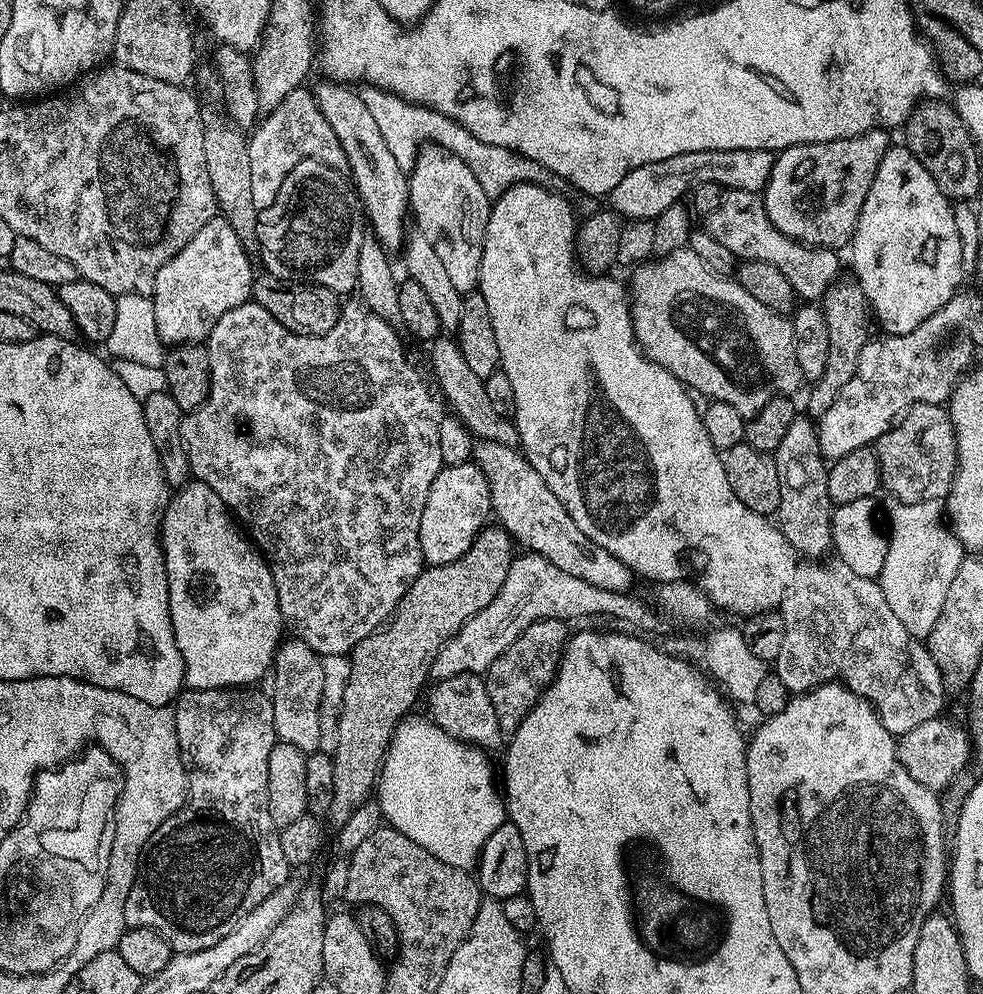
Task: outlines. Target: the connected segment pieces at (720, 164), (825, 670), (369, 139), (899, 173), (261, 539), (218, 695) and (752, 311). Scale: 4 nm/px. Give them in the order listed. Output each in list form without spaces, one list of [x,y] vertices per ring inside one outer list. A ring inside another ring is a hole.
[[[766,150],[684,151],[671,158],[635,167],[608,195],[611,209],[627,221],[655,220],[670,206],[679,203],[698,186],[714,182],[729,191],[746,190],[760,194],[773,172],[775,153]]]
[[[804,558],[797,563],[794,582],[788,584],[778,611],[784,619],[786,639],[774,662],[774,674],[782,678],[790,694],[808,692],[819,684],[843,682],[851,692],[872,703],[886,730],[897,738],[914,730],[914,726],[922,726],[922,722],[935,720],[943,713],[940,711],[944,708],[946,685],[940,667],[928,651],[927,643],[912,636],[910,630],[898,622],[876,580],[854,574],[854,570],[850,570],[850,566],[838,558]]]
[[[344,82],[323,83],[314,88],[314,95],[326,122],[330,122],[330,130],[338,134],[338,142],[348,159],[347,171],[360,198],[371,235],[375,236],[385,249],[399,249],[406,240],[404,223],[407,220],[409,223],[410,220],[409,173],[404,172],[394,159],[394,154],[390,154],[366,102],[362,102],[359,91]]]
[[[903,146],[889,147],[887,154],[878,166],[878,174],[874,174],[874,182],[870,182],[870,194],[866,194],[866,202],[862,202],[862,210],[858,214],[856,223],[856,234],[850,241],[852,266],[856,270],[854,279],[862,286],[864,297],[868,300],[868,306],[875,323],[877,320],[884,327],[883,331],[887,335],[905,336],[910,334],[910,330],[918,330],[918,326],[922,326],[922,322],[926,322],[926,318],[930,318],[930,314],[938,314],[938,310],[942,310],[942,306],[946,306],[946,302],[950,302],[950,298],[954,298],[961,291],[960,279],[964,276],[964,244],[960,241],[960,228],[956,225],[956,216],[952,213],[952,208],[954,208],[953,201],[944,195],[938,182],[934,182],[930,170],[926,170],[926,166],[922,166],[918,162],[918,158],[914,158],[910,149]]]
[[[353,298],[340,310],[340,317],[325,336],[299,336],[294,334],[278,318],[274,318],[262,306],[249,302],[222,314],[214,330],[206,341],[210,354],[210,390],[206,402],[193,412],[185,415],[180,424],[182,442],[186,446],[188,461],[195,479],[200,480],[228,507],[229,512],[247,531],[260,555],[268,563],[274,586],[278,590],[280,618],[285,625],[292,627],[291,635],[306,643],[325,656],[348,656],[371,632],[384,627],[395,612],[398,602],[410,590],[414,578],[424,571],[424,555],[420,549],[420,527],[422,510],[426,510],[426,494],[434,478],[438,478],[441,468],[445,467],[442,450],[438,446],[438,426],[446,415],[446,408],[438,399],[437,393],[428,389],[420,372],[408,361],[404,353],[401,333],[387,320],[383,320],[364,304],[363,300]]]
[[[256,686],[211,688],[210,690],[188,688],[181,691],[174,701],[180,757],[188,775],[188,798],[184,805],[170,818],[166,818],[166,822],[162,822],[162,826],[158,826],[158,830],[154,830],[154,834],[150,834],[150,838],[144,843],[144,853],[140,855],[140,869],[134,878],[134,886],[130,886],[130,898],[126,898],[124,923],[130,928],[149,928],[162,934],[162,938],[166,938],[166,942],[176,954],[206,950],[210,946],[214,946],[214,942],[218,942],[218,938],[230,934],[230,930],[234,930],[234,926],[238,926],[238,922],[242,922],[242,918],[246,918],[246,914],[250,914],[250,910],[254,910],[254,906],[258,906],[258,902],[262,902],[267,896],[274,894],[274,890],[278,890],[290,880],[290,876],[288,876],[290,865],[282,854],[278,825],[270,818],[268,809],[270,750],[278,743],[274,730],[274,706],[271,695],[267,691],[259,692],[258,689],[259,687]]]
[[[690,247],[676,248],[673,252],[663,253],[656,259],[639,265],[633,271],[636,273],[632,276],[632,284],[630,283],[632,325],[636,331],[636,343],[640,345],[641,352],[648,359],[654,361],[658,366],[662,366],[670,374],[674,374],[674,378],[678,378],[685,388],[700,390],[708,396],[710,401],[726,402],[730,406],[734,406],[734,410],[738,410],[738,414],[742,414],[745,418],[757,416],[762,410],[762,406],[766,406],[766,402],[770,402],[776,396],[791,397],[796,394],[792,392],[799,390],[800,384],[802,385],[802,377],[798,366],[796,335],[792,329],[792,321],[787,315],[762,306],[762,302],[758,302],[758,298],[753,298],[752,295],[746,294],[746,290],[742,290],[742,286],[735,278],[714,274],[714,270],[710,270],[710,266],[706,266],[702,262],[702,258],[698,258],[698,254],[694,254],[694,250]]]

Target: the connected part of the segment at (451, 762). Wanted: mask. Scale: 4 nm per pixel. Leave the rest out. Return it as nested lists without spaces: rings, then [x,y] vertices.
[[[412,719],[400,721],[384,753],[384,762],[374,789],[375,803],[380,806],[380,814],[387,827],[406,834],[410,842],[418,842],[422,850],[430,850],[434,858],[455,868],[471,869],[479,861],[486,838],[490,838],[498,826],[506,823],[504,798],[497,777],[496,780],[492,777],[492,764],[481,749],[454,739],[446,734],[444,728],[433,724],[431,719]]]

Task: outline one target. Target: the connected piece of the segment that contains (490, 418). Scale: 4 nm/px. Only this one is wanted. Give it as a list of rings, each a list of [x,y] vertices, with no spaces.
[[[441,334],[431,341],[428,356],[432,359],[432,370],[436,374],[436,382],[440,386],[438,392],[446,401],[447,407],[461,420],[473,437],[479,441],[502,442],[511,448],[520,443],[520,435],[511,419],[494,411],[494,406],[486,394],[484,380],[470,370],[466,358],[462,358],[462,350],[456,345],[451,335]]]

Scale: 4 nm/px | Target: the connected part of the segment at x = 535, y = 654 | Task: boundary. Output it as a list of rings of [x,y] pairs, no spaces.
[[[558,618],[534,622],[502,655],[494,658],[488,671],[483,673],[484,685],[490,694],[501,733],[512,733],[536,705],[540,693],[552,683],[556,676],[556,667],[560,665],[561,651],[567,644],[569,635],[569,625]]]

